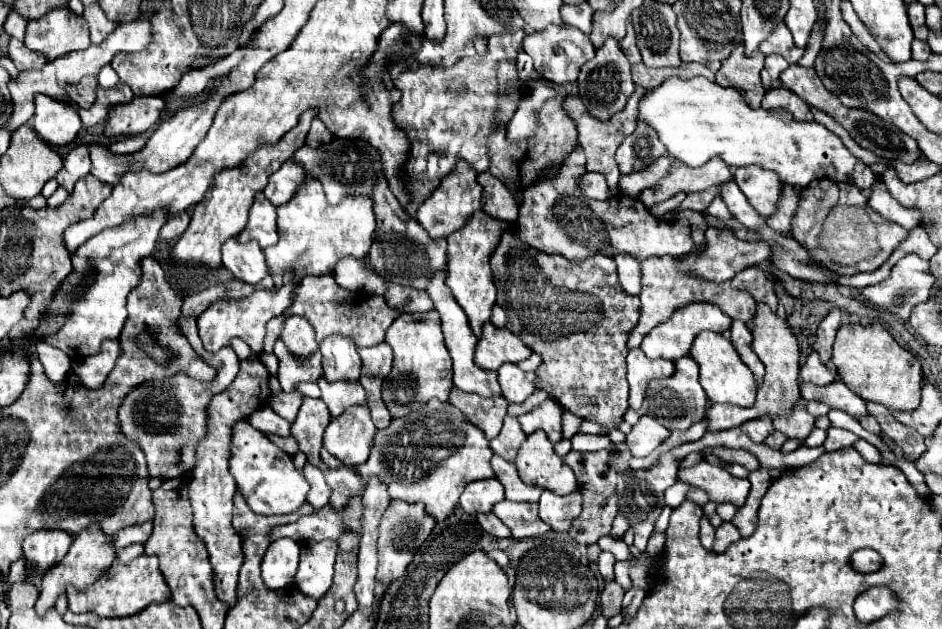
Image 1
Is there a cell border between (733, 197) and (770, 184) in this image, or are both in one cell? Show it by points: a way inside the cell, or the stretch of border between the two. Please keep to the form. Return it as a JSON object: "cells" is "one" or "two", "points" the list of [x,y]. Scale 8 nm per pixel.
{"cells":"two","points":[[734,181],[740,186],[741,192],[743,192],[745,198],[748,198],[749,204],[753,205],[757,214],[766,219]]}

